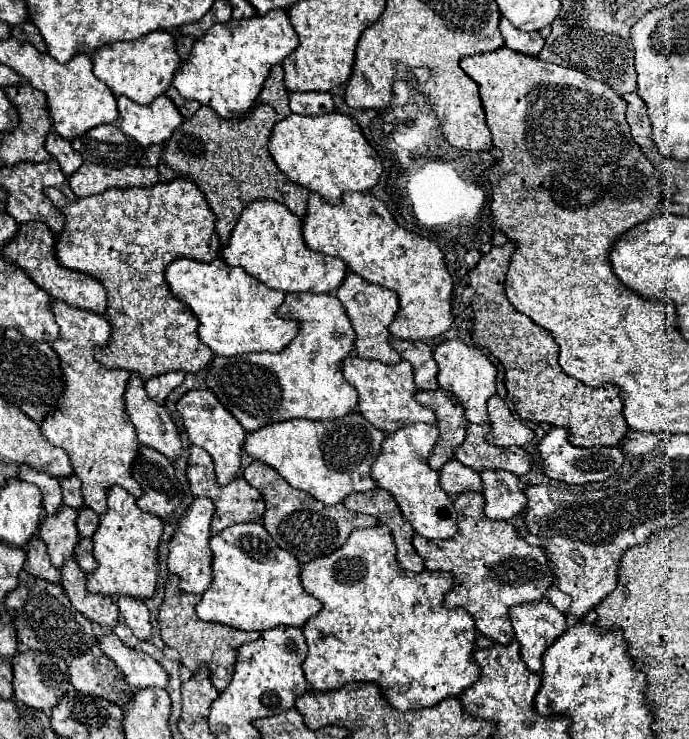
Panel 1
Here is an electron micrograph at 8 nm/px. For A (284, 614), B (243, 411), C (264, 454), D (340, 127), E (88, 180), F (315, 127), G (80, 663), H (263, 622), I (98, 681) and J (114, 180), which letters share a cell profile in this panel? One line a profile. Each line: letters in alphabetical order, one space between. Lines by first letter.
A H
B
C
D F
E J
G I

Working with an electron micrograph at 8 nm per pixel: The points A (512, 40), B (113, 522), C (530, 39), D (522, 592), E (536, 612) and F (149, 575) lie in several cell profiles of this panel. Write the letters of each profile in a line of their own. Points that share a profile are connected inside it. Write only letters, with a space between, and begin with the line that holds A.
A C
B F
D
E

